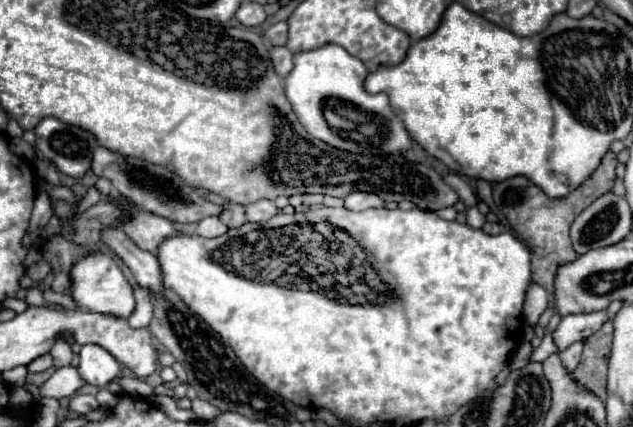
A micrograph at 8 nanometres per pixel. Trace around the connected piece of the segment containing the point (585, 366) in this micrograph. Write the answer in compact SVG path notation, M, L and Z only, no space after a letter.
M603 324L595 334L585 340L583 356L573 376L601 400L607 400L607 362L613 344L613 324Z

